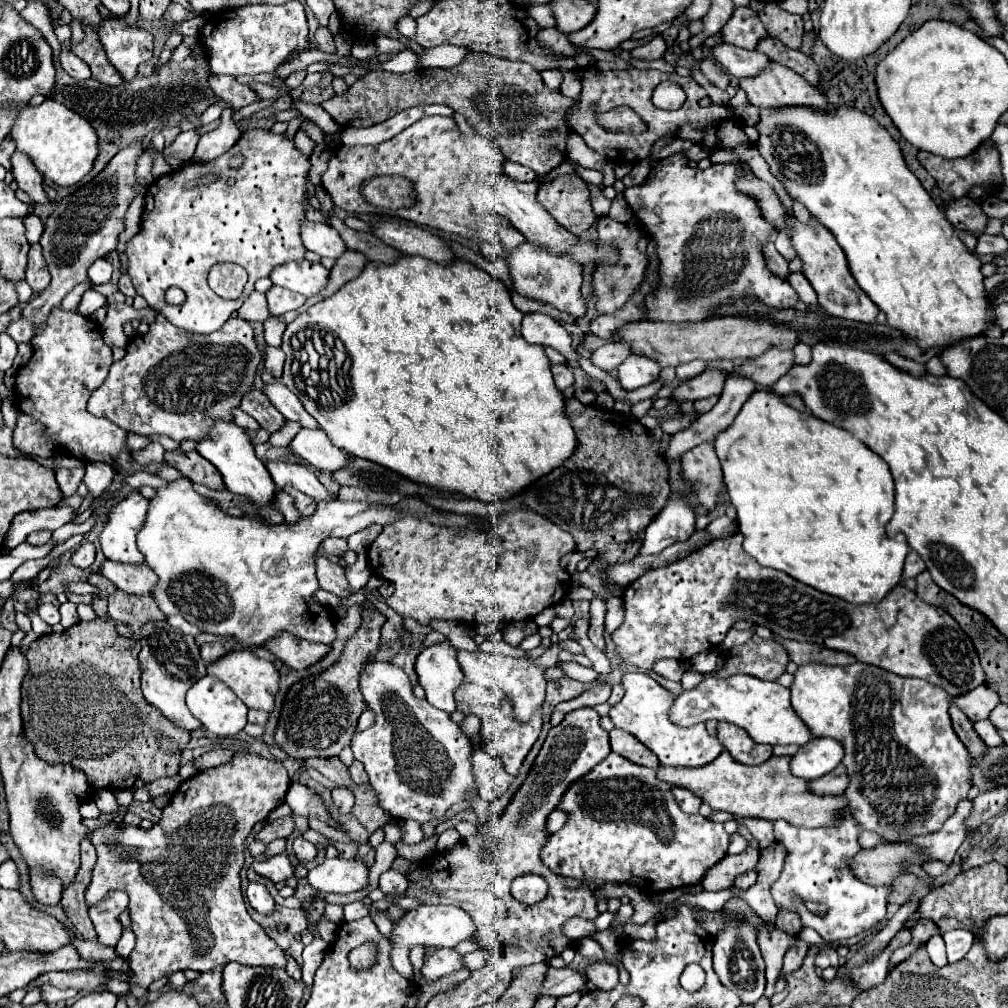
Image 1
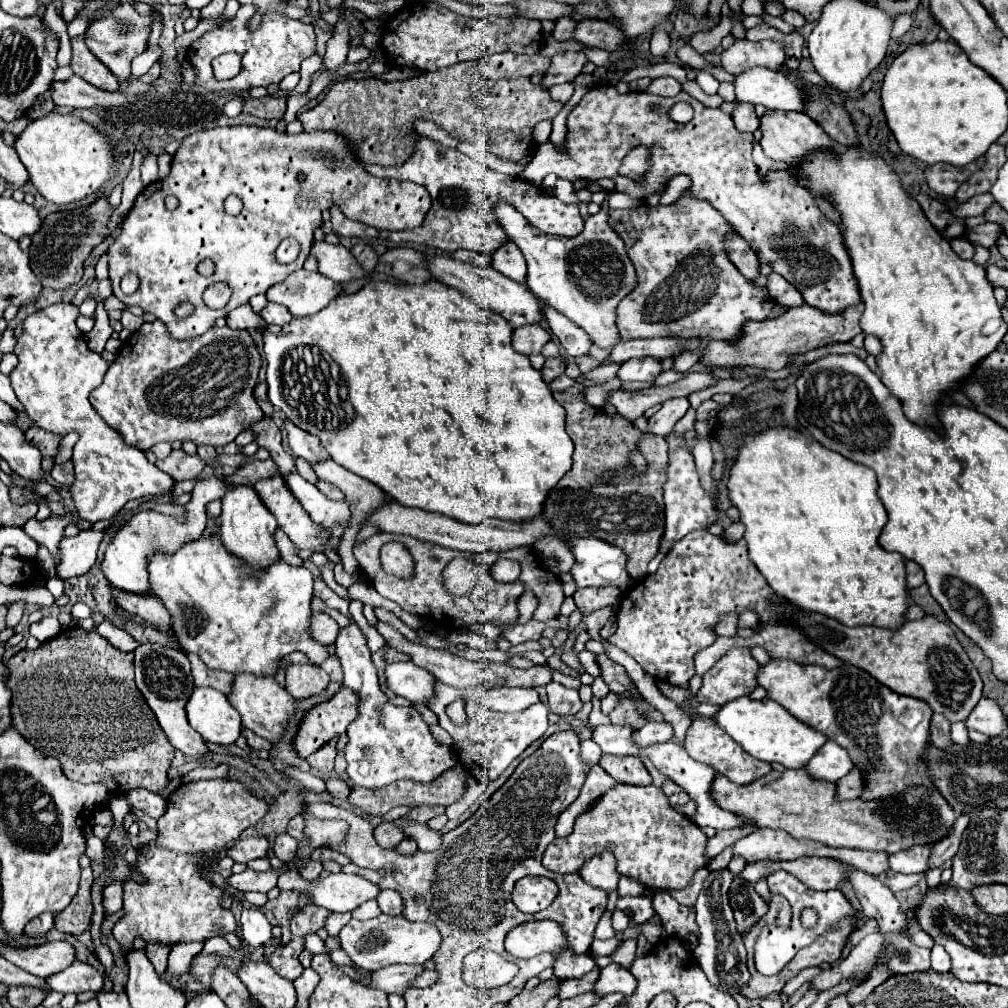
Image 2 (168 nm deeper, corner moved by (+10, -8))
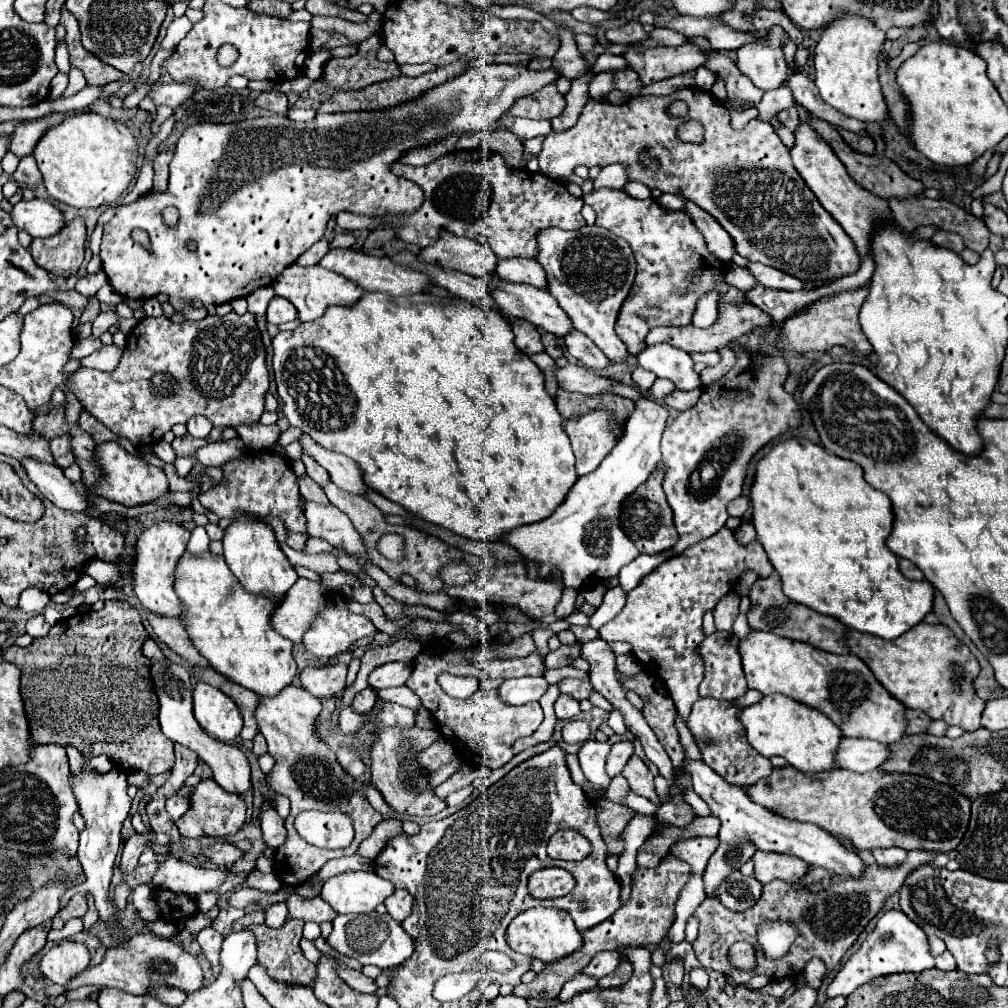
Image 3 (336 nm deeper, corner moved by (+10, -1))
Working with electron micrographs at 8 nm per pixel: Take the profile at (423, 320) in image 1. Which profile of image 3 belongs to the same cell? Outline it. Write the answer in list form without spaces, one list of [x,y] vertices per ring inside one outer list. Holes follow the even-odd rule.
[[[379,291],[363,293],[361,299],[351,307],[333,305],[315,321],[301,323],[293,331],[279,331],[273,337],[273,373],[275,373],[277,393],[283,401],[283,413],[289,425],[299,427],[315,441],[321,441],[321,445],[325,445],[327,449],[333,449],[353,459],[361,469],[367,487],[403,505],[415,517],[441,525],[457,535],[469,539],[481,539],[481,541],[497,541],[509,529],[537,523],[553,513],[553,509],[565,499],[565,493],[577,479],[571,443],[563,429],[563,419],[555,407],[555,399],[545,391],[541,369],[515,347],[511,325],[501,313],[493,309],[481,309],[469,303],[467,299],[435,297],[431,293],[415,293],[403,299],[393,299]],[[311,349],[315,351],[319,365],[309,367],[311,371],[301,373],[299,367],[295,367],[295,355],[297,359],[303,359]]]

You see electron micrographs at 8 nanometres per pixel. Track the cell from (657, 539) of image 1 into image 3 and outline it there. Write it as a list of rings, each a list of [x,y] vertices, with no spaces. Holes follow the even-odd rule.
[[[735,349],[735,353],[737,353],[737,365],[717,383],[715,389],[705,387],[697,405],[679,413],[677,419],[671,425],[667,425],[667,429],[663,433],[663,439],[661,439],[661,455],[663,455],[661,463],[663,463],[663,471],[665,471],[663,489],[665,489],[667,501],[673,509],[673,521],[675,521],[675,527],[679,533],[679,541],[667,551],[661,551],[655,555],[640,554],[629,565],[621,568],[619,585],[623,587],[625,593],[635,589],[641,583],[641,579],[645,575],[649,575],[665,559],[669,559],[677,553],[683,553],[689,545],[693,545],[693,541],[701,541],[701,539],[717,533],[717,529],[721,529],[725,525],[725,521],[729,519],[727,503],[741,495],[745,467],[747,467],[749,459],[771,439],[779,437],[787,429],[799,427],[799,423],[801,423],[801,413],[799,413],[797,401],[793,399],[791,393],[787,393],[783,389],[783,381],[787,379],[787,373],[789,373],[785,357],[781,357],[779,353],[773,353],[771,363],[765,367],[759,367],[753,353],[739,351],[739,349]]]

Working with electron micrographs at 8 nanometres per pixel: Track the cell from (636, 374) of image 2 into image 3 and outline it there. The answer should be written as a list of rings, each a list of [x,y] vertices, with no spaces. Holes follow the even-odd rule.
[[[671,345],[645,347],[637,355],[637,363],[639,367],[655,373],[657,377],[671,379],[681,391],[691,391],[701,387],[699,375],[693,371],[693,361],[689,353],[673,349]]]

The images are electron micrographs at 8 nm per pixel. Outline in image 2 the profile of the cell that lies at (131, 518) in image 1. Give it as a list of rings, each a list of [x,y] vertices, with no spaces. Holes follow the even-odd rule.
[[[203,478],[195,482],[193,488],[193,498],[191,502],[185,506],[187,510],[187,522],[179,524],[173,516],[163,516],[157,514],[153,510],[145,510],[145,512],[137,512],[115,536],[113,542],[107,546],[105,550],[105,560],[103,560],[103,574],[107,576],[107,580],[123,590],[123,592],[131,592],[131,594],[139,594],[139,596],[147,596],[153,594],[151,584],[149,584],[149,556],[155,552],[161,554],[171,554],[177,548],[181,548],[183,544],[189,544],[193,540],[199,540],[203,530],[205,530],[205,522],[207,522],[207,514],[205,514],[205,504],[225,496],[225,492],[229,490],[229,486],[225,486],[219,478]]]

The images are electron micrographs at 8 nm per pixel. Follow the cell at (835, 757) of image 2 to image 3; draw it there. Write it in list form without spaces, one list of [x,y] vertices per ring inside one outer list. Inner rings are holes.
[[[843,737],[835,753],[835,765],[837,769],[847,769],[853,773],[867,773],[867,771],[877,769],[887,759],[887,755],[889,751],[881,743]]]

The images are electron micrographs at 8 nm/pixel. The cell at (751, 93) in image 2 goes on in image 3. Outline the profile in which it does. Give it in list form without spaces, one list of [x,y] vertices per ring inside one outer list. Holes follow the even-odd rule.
[[[793,73],[787,81],[783,81],[785,87],[789,87],[793,91],[793,99],[797,105],[801,105],[803,109],[807,109],[813,117],[817,119],[823,119],[831,125],[837,125],[837,127],[843,127],[843,129],[849,129],[853,133],[867,133],[865,125],[853,117],[847,117],[843,115],[841,111],[833,109],[831,105],[825,105],[825,101],[821,99],[819,91],[817,91],[817,85],[803,73]]]

